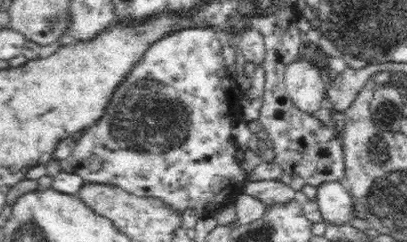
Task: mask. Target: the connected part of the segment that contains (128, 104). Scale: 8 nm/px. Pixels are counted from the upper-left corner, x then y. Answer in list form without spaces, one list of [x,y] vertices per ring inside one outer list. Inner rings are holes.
[[[191,25],[163,34],[146,47],[114,87],[103,114],[75,143],[68,162],[84,183],[116,186],[134,197],[157,199],[178,215],[192,209],[205,217],[237,199],[247,176],[232,133],[246,95],[239,91],[235,74],[228,70],[218,30],[210,25]]]

